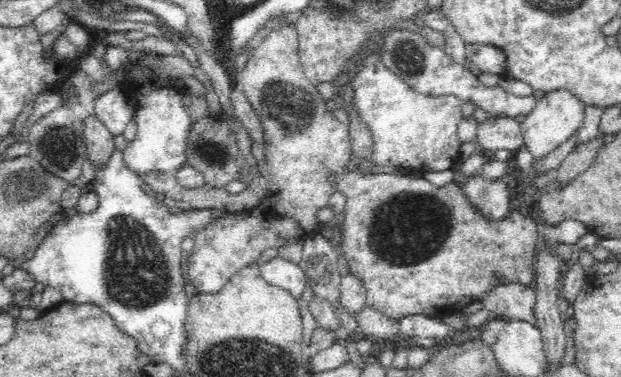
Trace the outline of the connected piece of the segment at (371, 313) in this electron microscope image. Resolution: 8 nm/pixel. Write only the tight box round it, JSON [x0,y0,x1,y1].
[354,305,399,343]

